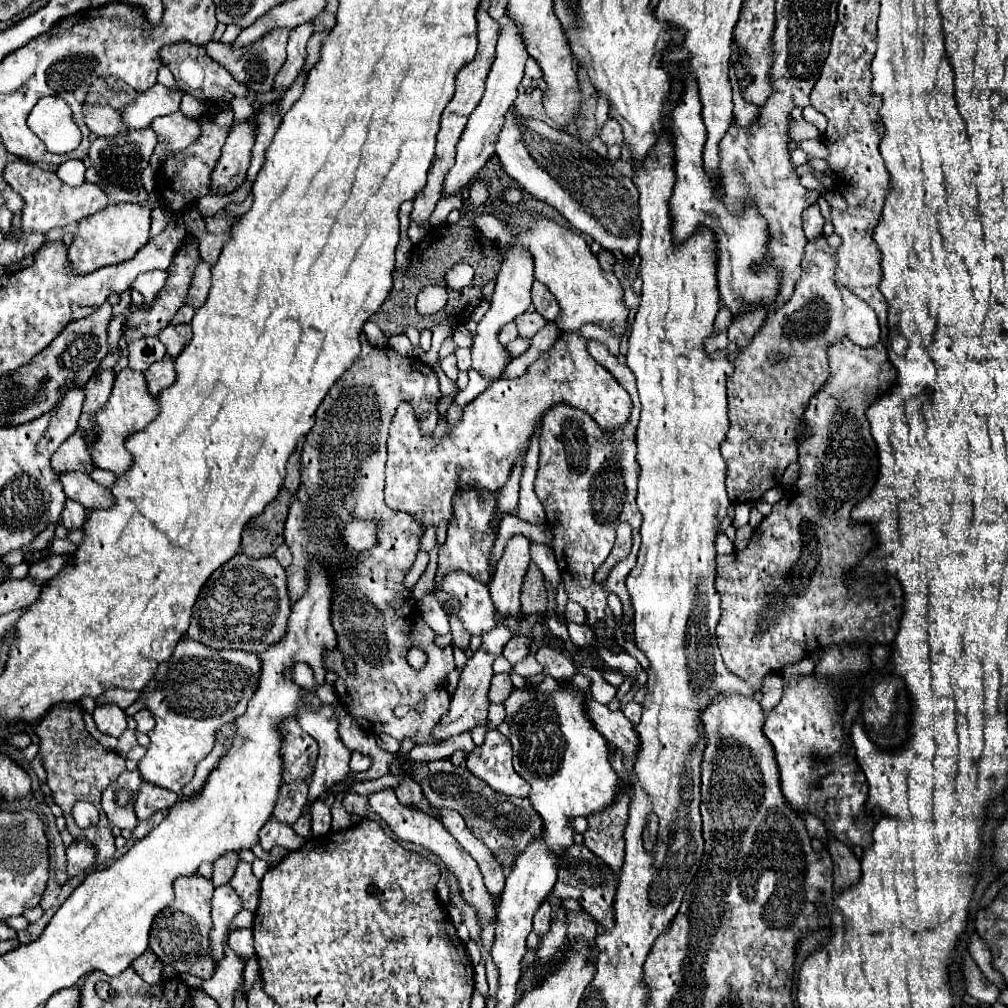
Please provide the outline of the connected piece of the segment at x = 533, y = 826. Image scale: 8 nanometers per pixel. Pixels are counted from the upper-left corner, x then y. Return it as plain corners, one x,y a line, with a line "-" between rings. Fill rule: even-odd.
443,758
443,760
409,764
405,768
405,772
409,776
413,776
413,780
423,788
425,798
435,808
447,808
447,810
459,812
463,816
465,824
469,826
469,830
481,842
485,842
489,850
499,852
499,850
507,848
513,852
513,862
503,866
505,876
511,874
515,858
519,854
523,854
523,850
529,846
529,842
535,842
543,834
543,818
537,814
537,810
533,808
529,798
513,798
513,796
495,792
489,786
485,786
485,782
481,782
481,778
471,774
465,766
455,766

